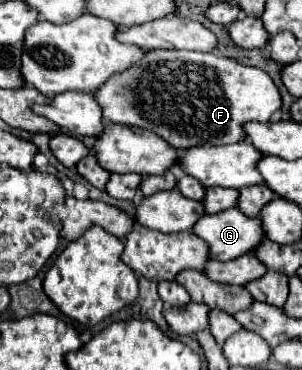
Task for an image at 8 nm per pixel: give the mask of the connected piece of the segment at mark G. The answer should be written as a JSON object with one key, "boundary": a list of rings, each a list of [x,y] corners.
{"boundary":[[[236,207],[222,211],[222,215],[202,215],[192,233],[208,243],[208,257],[216,261],[236,259],[264,239],[260,219],[250,219]]]}

